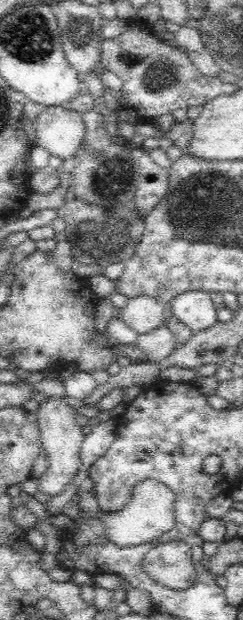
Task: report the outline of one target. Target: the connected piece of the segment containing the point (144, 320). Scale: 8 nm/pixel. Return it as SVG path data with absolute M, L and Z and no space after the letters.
M136 296L120 311L119 319L136 336L146 335L160 328L165 323L164 314L167 304L158 302L150 296Z

